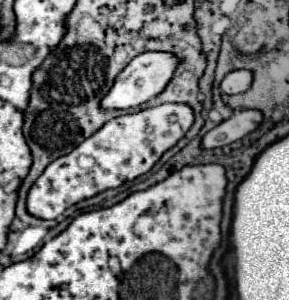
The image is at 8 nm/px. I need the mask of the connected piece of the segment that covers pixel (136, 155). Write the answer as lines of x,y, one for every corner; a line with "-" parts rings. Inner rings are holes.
161,104
109,120
101,130
85,139
71,154
53,160
35,180
27,196
27,212
39,220
55,220
65,208
127,180
149,172
153,164
177,144
193,124
193,112
185,104

